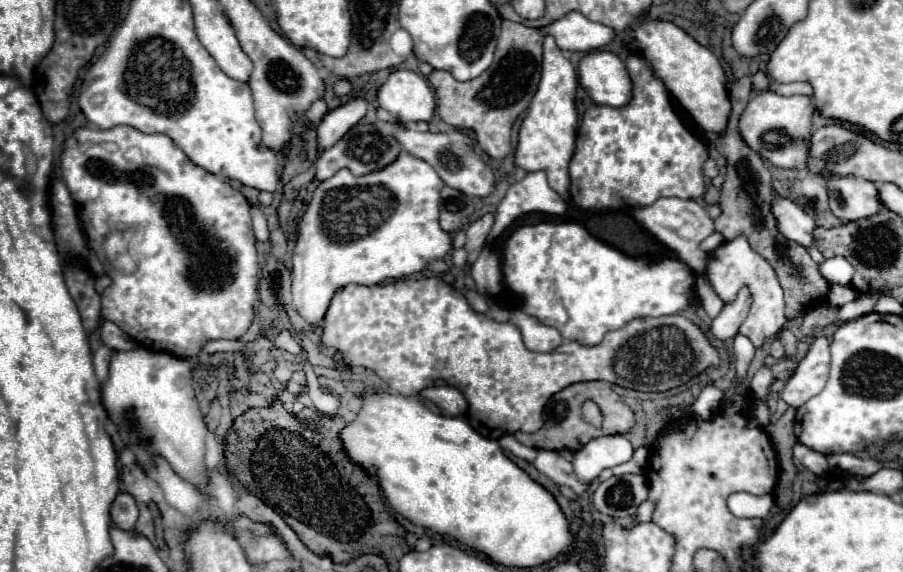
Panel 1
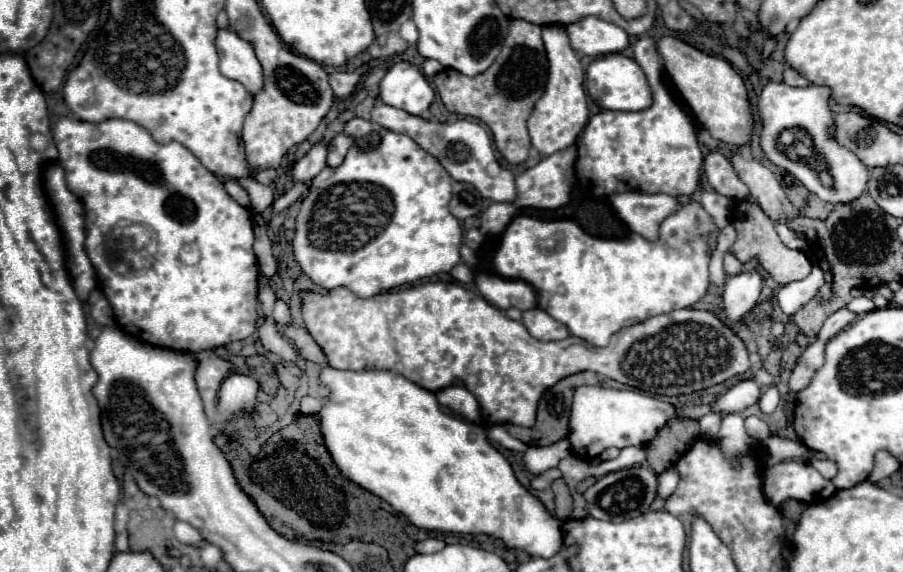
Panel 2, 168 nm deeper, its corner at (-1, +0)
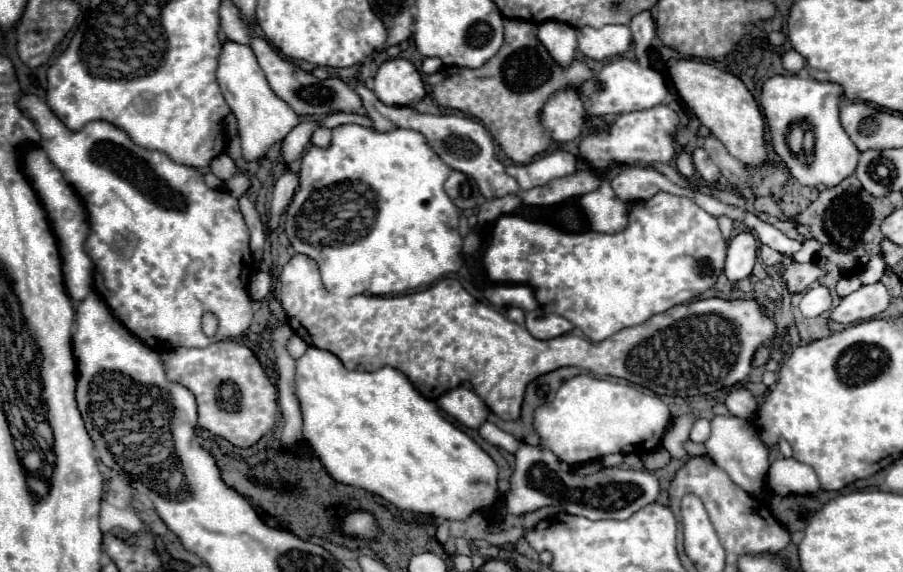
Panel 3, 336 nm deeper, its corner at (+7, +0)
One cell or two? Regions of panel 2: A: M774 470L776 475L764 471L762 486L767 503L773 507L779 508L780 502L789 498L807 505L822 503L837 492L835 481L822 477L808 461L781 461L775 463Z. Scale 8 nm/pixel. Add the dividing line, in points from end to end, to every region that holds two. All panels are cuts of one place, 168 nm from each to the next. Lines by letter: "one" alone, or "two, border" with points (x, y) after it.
A: one

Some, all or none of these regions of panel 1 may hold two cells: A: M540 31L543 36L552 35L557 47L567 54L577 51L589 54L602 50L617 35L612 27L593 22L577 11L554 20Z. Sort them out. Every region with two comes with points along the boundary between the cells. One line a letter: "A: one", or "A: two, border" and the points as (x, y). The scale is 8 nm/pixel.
A: one

